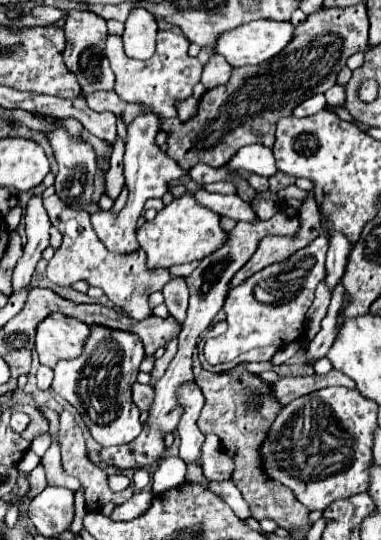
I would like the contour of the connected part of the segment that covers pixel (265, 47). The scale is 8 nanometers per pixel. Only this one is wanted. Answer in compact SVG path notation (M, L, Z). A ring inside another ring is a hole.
M255 20L229 30L217 40L217 54L223 54L233 66L261 64L279 54L295 34L291 22Z

